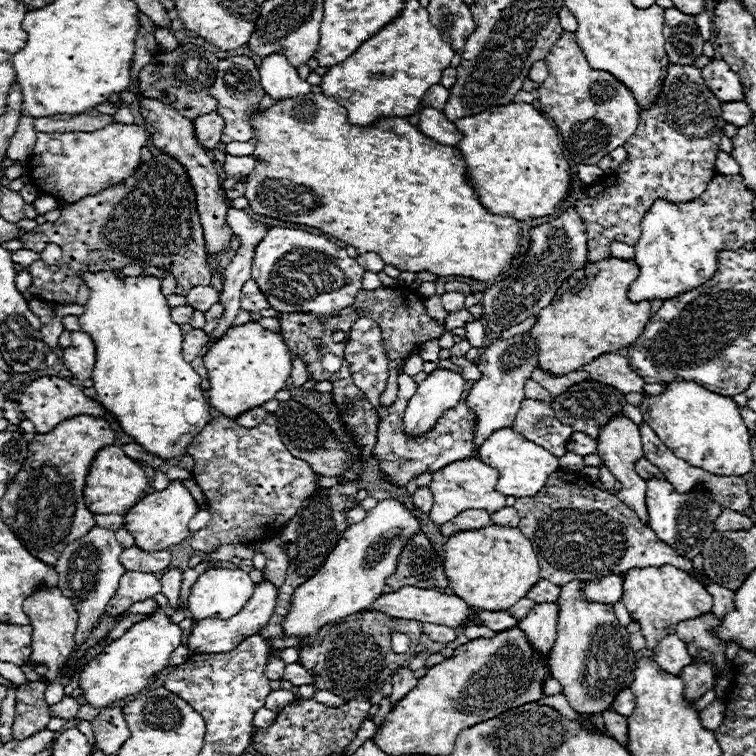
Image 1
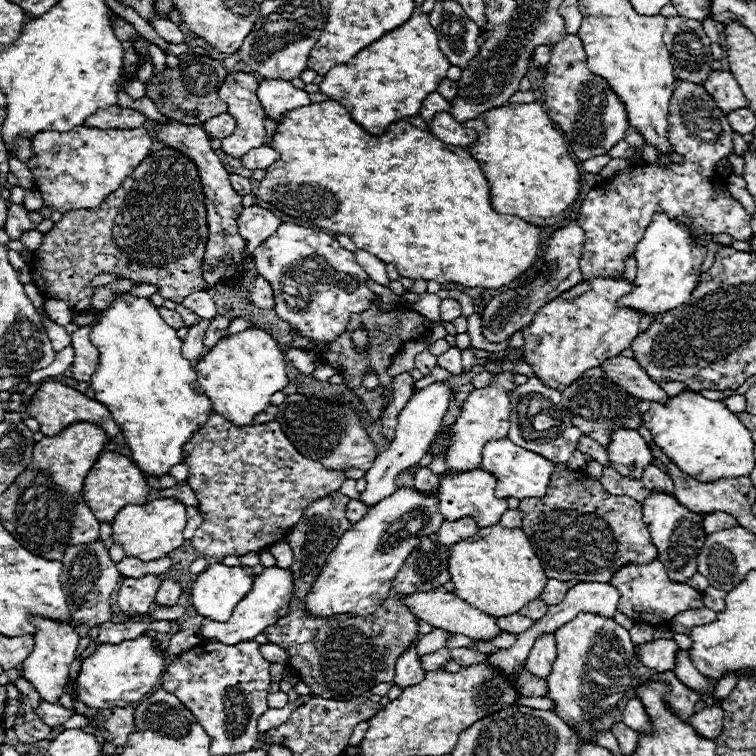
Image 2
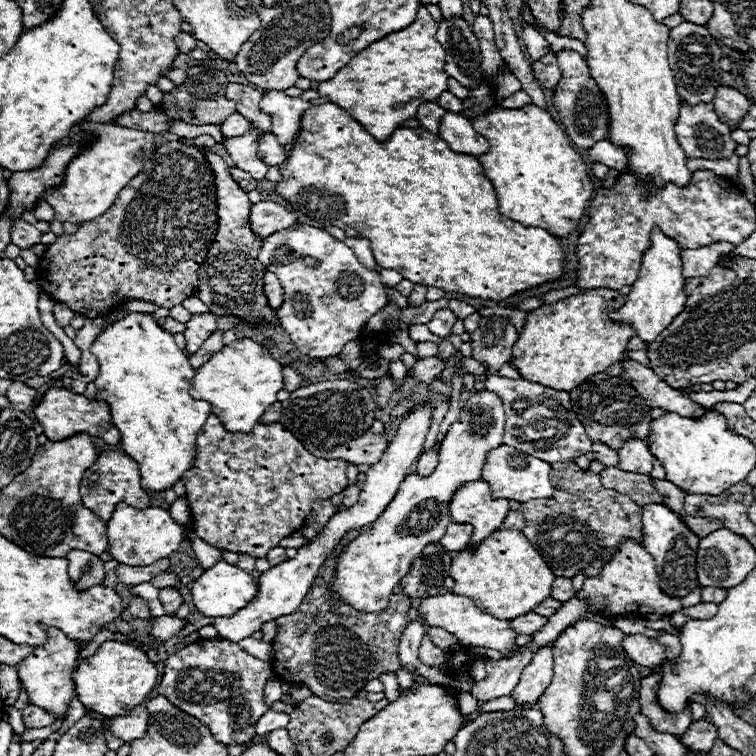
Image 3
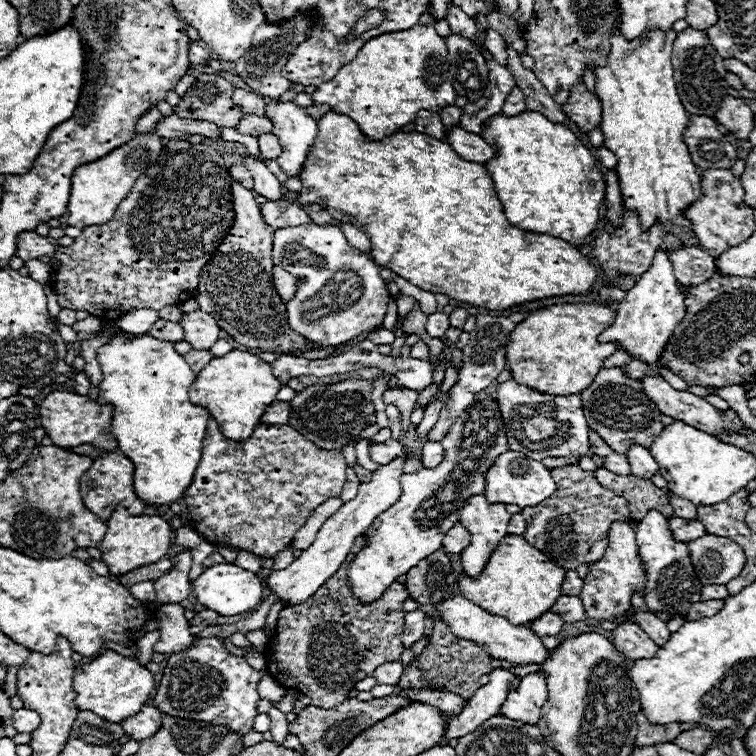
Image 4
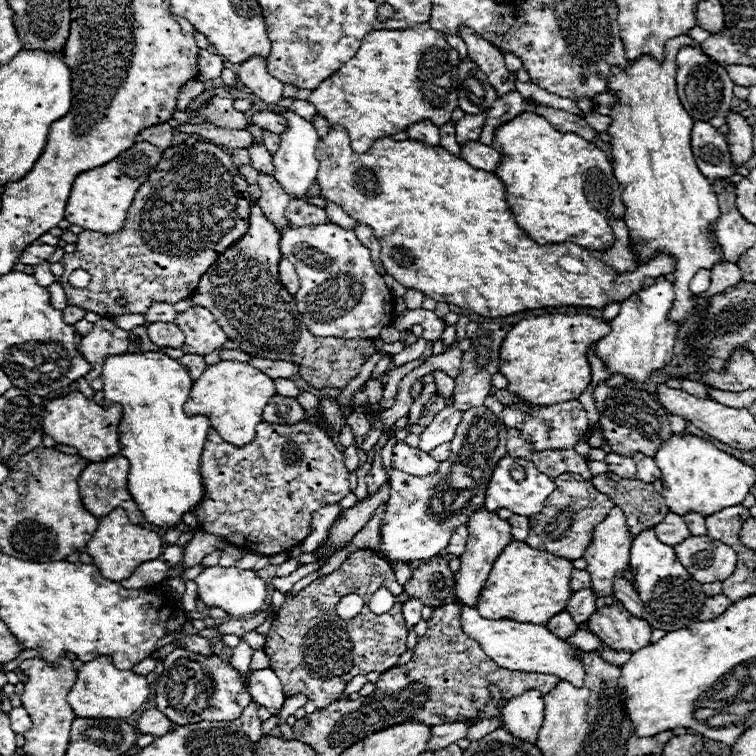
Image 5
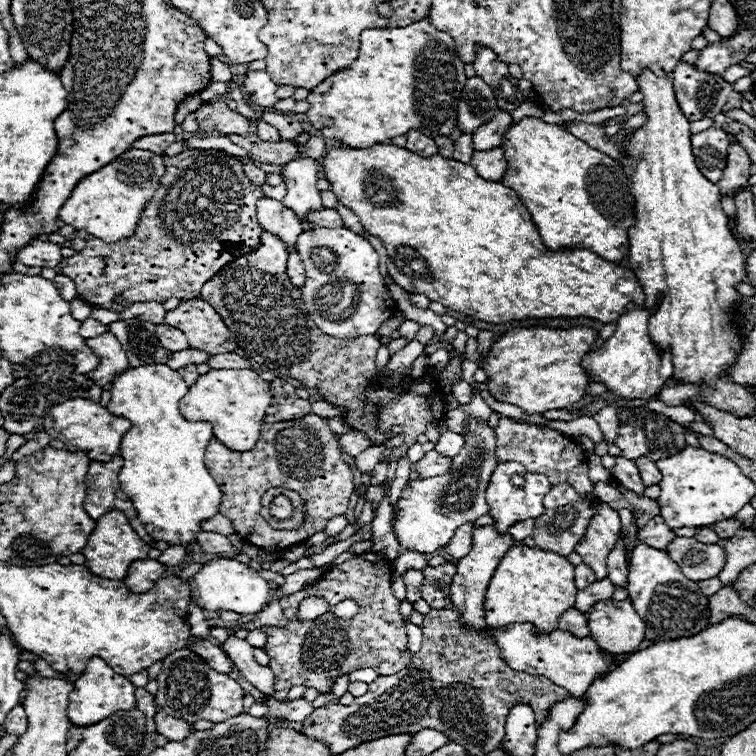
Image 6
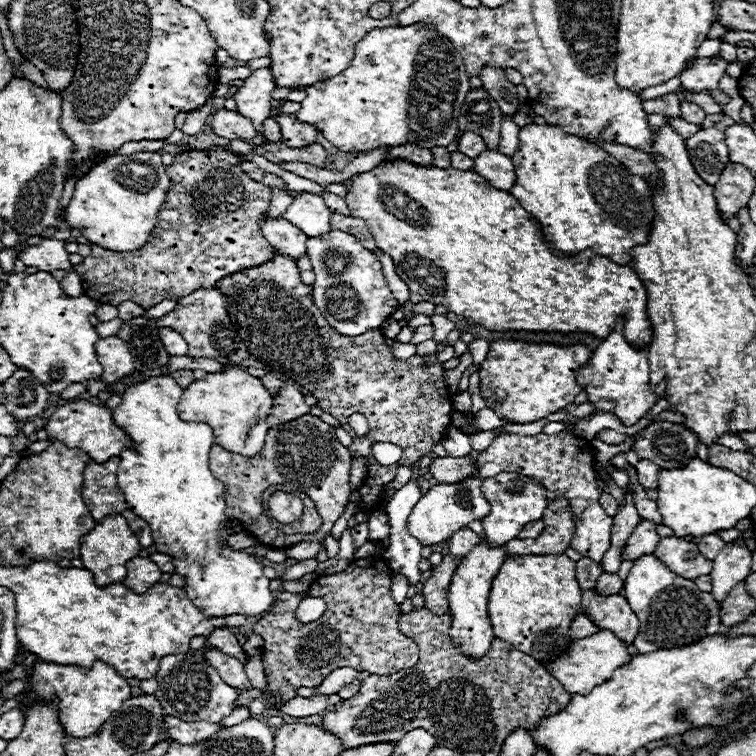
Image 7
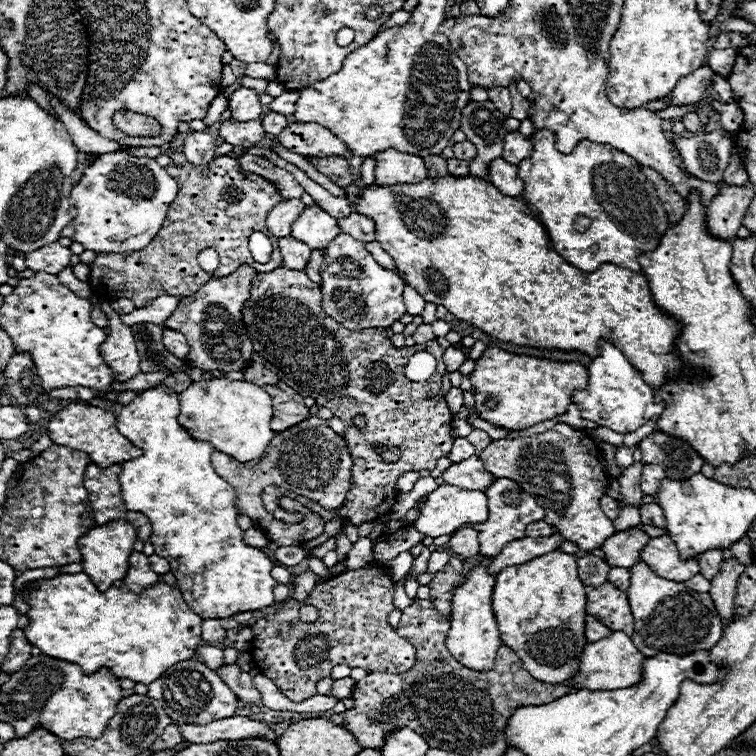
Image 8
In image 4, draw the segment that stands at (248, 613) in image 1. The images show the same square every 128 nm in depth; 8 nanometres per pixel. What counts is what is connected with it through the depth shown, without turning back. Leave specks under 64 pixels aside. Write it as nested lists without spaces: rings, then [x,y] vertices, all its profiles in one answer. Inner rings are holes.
[[[396,458],[390,464],[384,464],[376,472],[372,472],[372,480],[366,484],[360,484],[358,496],[350,502],[344,502],[344,506],[332,514],[322,528],[316,534],[316,540],[308,550],[302,550],[302,556],[296,558],[288,568],[284,570],[274,570],[268,576],[268,588],[274,590],[280,600],[286,600],[290,606],[306,600],[310,594],[314,594],[346,560],[350,554],[350,548],[354,544],[354,538],[364,534],[366,528],[374,522],[378,514],[388,510],[398,498],[400,498],[400,476],[402,476],[402,460]]]

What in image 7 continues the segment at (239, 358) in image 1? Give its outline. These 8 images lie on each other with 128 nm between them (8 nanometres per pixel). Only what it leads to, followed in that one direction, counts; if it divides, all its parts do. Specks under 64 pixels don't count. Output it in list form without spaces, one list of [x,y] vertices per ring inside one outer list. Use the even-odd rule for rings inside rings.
[[[228,368],[226,372],[208,374],[202,380],[192,382],[178,404],[178,414],[184,422],[204,422],[214,430],[214,444],[252,458],[260,454],[266,442],[268,424],[266,418],[272,408],[272,396],[262,386],[260,378],[246,374],[242,368]]]

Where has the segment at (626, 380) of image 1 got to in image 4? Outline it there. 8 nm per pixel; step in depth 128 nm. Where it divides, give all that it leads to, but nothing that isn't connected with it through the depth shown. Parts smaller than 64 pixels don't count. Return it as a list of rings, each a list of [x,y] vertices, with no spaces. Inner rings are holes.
[[[644,376],[642,380],[642,388],[646,390],[646,394],[650,394],[650,400],[658,406],[658,410],[662,410],[662,414],[666,416],[672,416],[674,420],[682,420],[698,430],[704,430],[708,434],[714,434],[714,436],[720,436],[722,432],[726,434],[732,434],[732,432],[740,432],[742,428],[746,428],[746,424],[742,422],[742,418],[734,412],[734,410],[726,410],[726,412],[720,412],[716,410],[712,404],[708,404],[704,398],[696,396],[696,394],[690,394],[690,392],[682,392],[682,390],[674,390],[666,380],[662,378],[654,378],[654,376]]]

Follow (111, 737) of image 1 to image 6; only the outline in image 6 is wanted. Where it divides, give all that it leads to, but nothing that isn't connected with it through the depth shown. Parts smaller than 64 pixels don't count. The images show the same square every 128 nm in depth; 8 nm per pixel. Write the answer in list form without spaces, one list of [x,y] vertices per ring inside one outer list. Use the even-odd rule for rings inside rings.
[[[158,710],[154,716],[154,724],[156,724],[156,732],[168,740],[174,742],[182,742],[184,738],[188,738],[188,734],[192,734],[192,726],[184,720],[172,718],[170,714],[166,714],[164,710]]]

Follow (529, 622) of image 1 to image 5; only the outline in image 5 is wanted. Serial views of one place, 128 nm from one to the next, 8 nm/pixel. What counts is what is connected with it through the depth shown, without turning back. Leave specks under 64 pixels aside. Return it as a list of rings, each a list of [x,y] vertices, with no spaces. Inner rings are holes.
[[[528,690],[504,706],[502,728],[512,736],[536,744],[544,720],[544,696],[538,690]]]

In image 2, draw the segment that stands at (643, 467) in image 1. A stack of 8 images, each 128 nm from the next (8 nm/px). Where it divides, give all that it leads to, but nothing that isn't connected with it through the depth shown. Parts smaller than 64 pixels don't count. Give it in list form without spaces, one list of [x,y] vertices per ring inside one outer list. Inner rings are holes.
[[[646,466],[646,474],[642,476],[642,482],[646,482],[646,486],[650,486],[650,490],[658,490],[658,492],[666,492],[674,496],[674,482],[668,474],[660,472],[656,466]]]

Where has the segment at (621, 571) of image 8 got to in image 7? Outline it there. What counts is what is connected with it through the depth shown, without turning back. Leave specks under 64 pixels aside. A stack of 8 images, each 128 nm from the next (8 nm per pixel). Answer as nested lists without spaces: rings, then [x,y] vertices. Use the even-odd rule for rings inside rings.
[[[604,572],[596,582],[596,590],[600,594],[616,594],[616,592],[622,592],[622,588],[624,588],[624,580],[618,574]]]

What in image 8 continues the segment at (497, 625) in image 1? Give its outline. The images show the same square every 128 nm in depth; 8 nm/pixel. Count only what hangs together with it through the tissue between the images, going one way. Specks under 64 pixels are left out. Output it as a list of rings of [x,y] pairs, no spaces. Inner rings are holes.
[[[588,616],[586,618],[586,638],[588,642],[596,642],[596,640],[602,640],[606,636],[610,636],[610,628],[602,626],[602,622],[598,622],[594,616]]]

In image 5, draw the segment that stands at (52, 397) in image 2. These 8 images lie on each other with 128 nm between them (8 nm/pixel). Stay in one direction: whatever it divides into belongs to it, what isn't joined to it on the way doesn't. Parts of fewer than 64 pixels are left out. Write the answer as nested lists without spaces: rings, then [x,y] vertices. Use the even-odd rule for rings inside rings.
[[[76,392],[46,402],[42,426],[44,426],[44,434],[52,436],[56,444],[66,444],[76,448],[78,454],[90,462],[102,462],[120,452],[118,446],[120,420],[122,420],[122,406],[112,406],[106,410],[96,402],[88,400],[86,396],[82,396],[80,392]]]

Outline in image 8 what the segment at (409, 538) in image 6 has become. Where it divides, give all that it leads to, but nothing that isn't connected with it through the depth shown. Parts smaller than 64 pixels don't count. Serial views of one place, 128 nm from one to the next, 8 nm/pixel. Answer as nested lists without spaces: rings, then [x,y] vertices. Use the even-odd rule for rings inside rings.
[[[438,486],[428,500],[424,502],[424,506],[420,508],[418,518],[414,520],[414,528],[430,538],[438,538],[444,534],[452,534],[454,530],[458,530],[462,524],[482,524],[488,518],[488,498],[484,492],[478,490],[462,490],[458,486]]]

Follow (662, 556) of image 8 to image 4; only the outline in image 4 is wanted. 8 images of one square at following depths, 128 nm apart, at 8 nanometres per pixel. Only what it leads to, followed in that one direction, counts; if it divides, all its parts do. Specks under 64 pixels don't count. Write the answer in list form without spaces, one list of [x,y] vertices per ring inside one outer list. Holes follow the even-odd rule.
[[[712,534],[688,542],[688,554],[702,584],[726,584],[742,572],[746,562],[736,542]]]

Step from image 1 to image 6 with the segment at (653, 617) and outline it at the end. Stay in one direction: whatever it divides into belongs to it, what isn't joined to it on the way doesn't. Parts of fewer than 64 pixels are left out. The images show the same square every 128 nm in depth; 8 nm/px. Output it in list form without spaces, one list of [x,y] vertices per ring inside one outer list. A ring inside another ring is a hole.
[[[600,504],[594,518],[590,518],[586,534],[576,544],[576,552],[594,570],[594,574],[598,574],[598,578],[604,578],[608,574],[606,556],[610,548],[616,544],[618,534],[620,534],[618,512],[608,508],[606,504]]]

